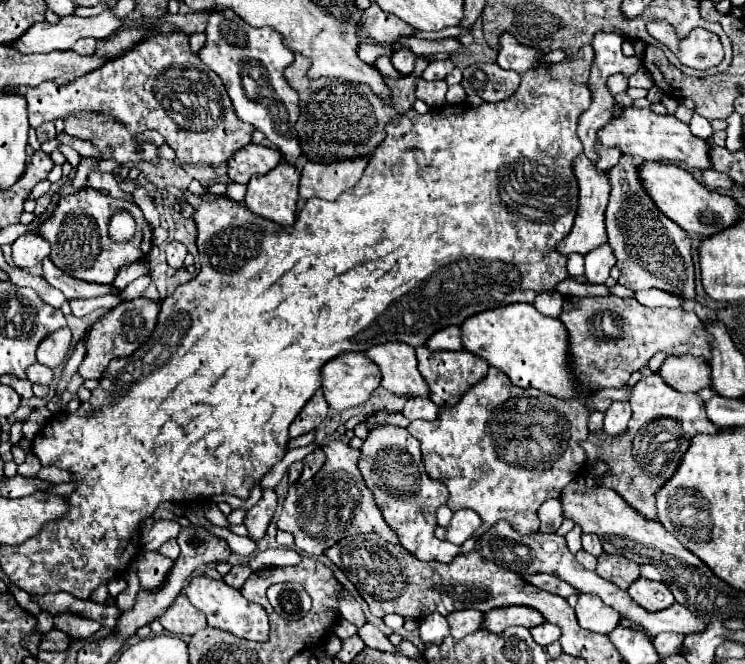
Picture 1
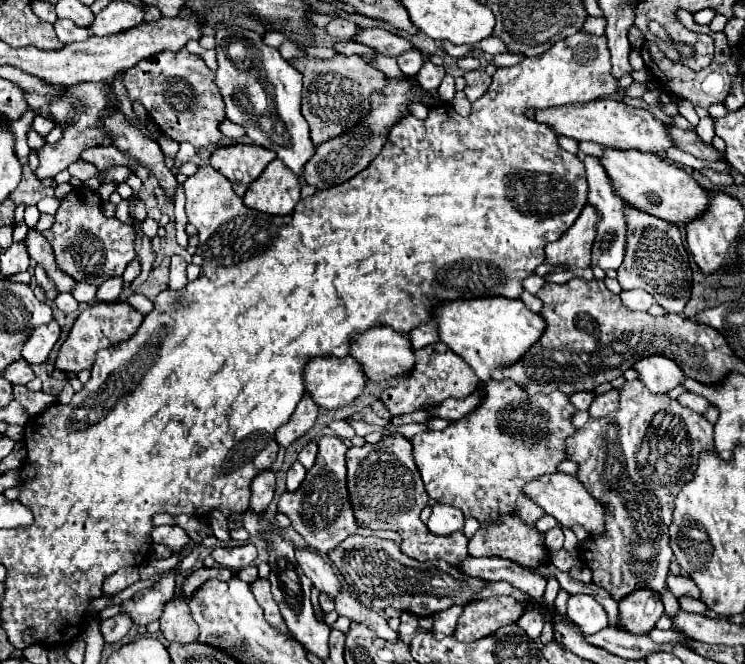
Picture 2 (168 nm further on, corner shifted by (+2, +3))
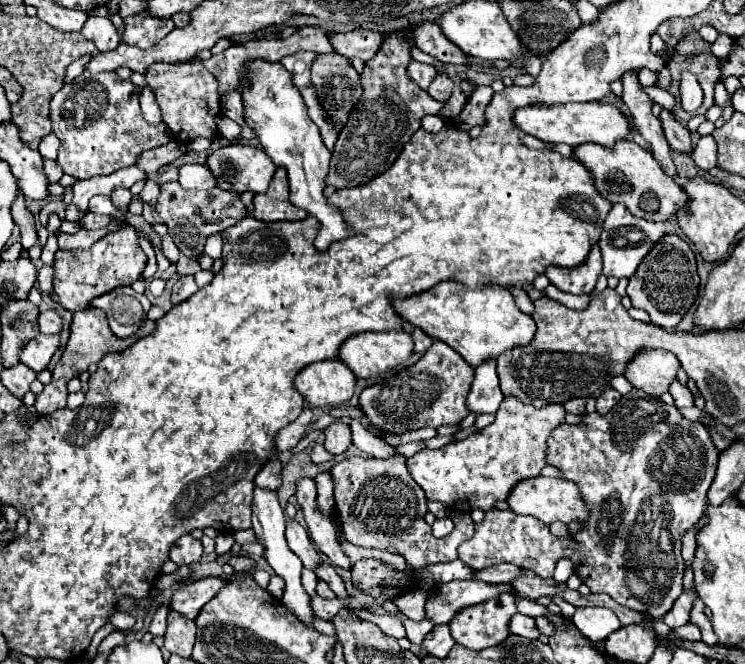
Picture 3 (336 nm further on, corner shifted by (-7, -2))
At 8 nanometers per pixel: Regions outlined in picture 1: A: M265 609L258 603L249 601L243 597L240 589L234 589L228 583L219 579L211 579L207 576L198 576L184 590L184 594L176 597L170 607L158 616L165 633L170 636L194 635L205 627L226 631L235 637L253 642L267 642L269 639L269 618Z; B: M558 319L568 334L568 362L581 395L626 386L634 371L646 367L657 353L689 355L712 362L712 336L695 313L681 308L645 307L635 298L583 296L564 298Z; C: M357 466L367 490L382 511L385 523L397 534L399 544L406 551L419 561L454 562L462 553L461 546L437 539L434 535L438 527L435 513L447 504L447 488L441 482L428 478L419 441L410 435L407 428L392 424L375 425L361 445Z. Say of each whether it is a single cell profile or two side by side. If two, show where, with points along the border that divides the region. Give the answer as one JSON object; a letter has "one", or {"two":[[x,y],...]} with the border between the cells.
{"A":{"two":[[183,594],[203,613],[203,617],[208,625]]},"B":"one","C":"one"}

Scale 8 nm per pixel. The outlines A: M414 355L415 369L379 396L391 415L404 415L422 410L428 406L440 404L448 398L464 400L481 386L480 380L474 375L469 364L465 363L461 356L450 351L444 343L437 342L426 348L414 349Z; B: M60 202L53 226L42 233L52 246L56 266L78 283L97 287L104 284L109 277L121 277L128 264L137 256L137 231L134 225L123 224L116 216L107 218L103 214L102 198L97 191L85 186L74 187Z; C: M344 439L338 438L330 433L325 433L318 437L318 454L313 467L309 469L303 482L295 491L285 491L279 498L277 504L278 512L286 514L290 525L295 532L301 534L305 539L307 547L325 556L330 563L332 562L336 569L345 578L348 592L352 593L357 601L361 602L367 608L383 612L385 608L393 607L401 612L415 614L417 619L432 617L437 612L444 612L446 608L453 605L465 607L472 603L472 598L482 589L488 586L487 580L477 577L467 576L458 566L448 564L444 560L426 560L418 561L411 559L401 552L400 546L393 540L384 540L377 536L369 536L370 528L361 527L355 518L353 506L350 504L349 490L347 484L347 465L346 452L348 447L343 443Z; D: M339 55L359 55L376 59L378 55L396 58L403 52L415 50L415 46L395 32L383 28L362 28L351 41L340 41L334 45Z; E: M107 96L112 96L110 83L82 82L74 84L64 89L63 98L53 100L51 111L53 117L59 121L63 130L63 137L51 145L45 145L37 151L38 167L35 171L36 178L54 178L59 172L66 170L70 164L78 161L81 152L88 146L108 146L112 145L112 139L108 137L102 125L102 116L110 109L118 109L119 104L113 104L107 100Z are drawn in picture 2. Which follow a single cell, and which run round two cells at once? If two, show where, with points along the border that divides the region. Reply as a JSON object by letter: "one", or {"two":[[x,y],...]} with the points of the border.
{"A":"one","B":"one","C":{"two":[[368,536],[352,533],[325,556]]},"D":{"two":[[354,38],[356,41],[371,47],[378,54]]},"E":"one"}

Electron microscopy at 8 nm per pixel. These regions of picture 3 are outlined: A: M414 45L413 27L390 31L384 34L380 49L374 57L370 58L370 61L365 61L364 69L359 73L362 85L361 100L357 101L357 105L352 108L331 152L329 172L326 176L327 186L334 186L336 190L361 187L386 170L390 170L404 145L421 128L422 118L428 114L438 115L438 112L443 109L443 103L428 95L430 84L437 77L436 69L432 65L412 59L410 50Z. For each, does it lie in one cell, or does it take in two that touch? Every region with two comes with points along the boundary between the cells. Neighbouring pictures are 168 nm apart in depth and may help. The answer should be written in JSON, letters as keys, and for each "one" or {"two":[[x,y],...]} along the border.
{"A":{"two":[[412,59],[408,63],[406,70],[409,77],[427,92]]}}

